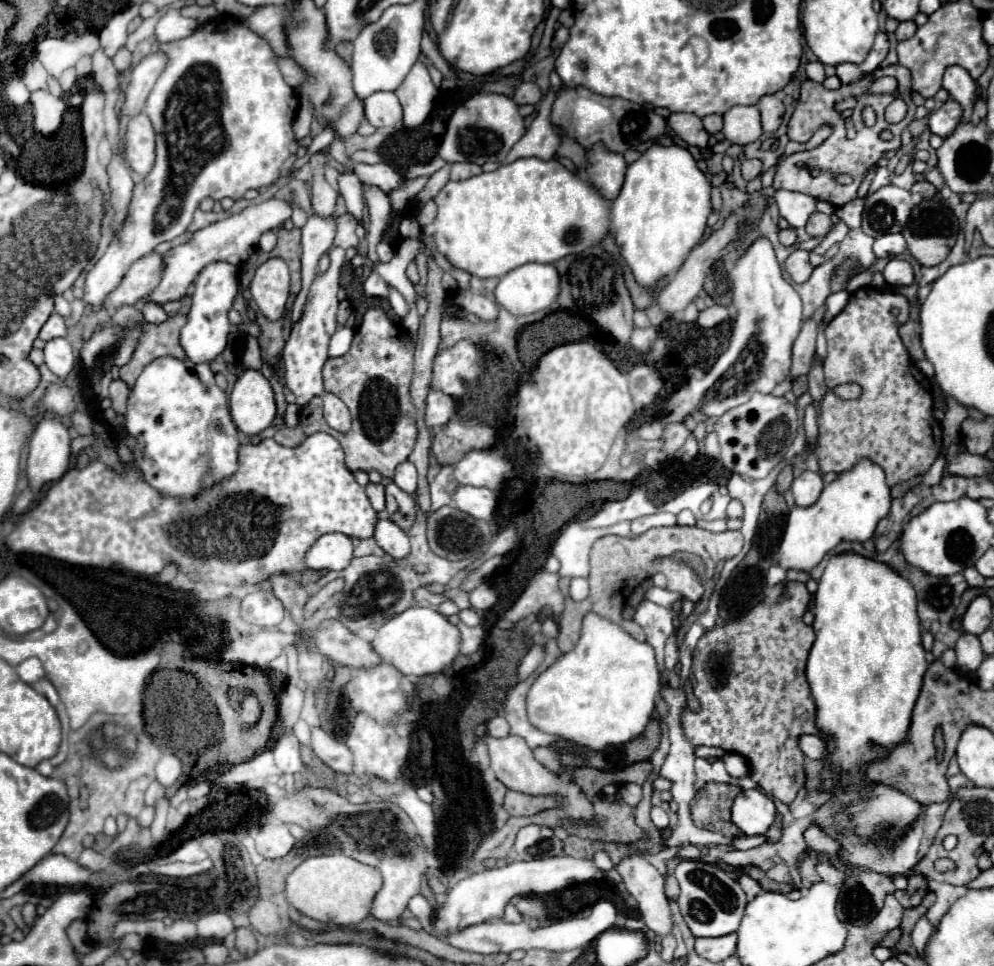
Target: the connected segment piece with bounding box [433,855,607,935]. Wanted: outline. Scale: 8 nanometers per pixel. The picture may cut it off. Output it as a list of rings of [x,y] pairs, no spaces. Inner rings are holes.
[[[569,855],[561,857],[545,857],[545,859],[533,859],[533,861],[519,861],[509,863],[505,867],[497,869],[485,869],[481,873],[473,873],[465,879],[461,879],[447,895],[445,903],[435,913],[435,929],[443,935],[445,931],[457,931],[461,927],[469,927],[475,923],[483,923],[491,917],[503,917],[503,909],[515,895],[543,895],[543,893],[555,893],[563,891],[565,887],[573,883],[587,883],[587,881],[599,881],[605,879],[607,873],[599,869],[593,859],[577,859]]]

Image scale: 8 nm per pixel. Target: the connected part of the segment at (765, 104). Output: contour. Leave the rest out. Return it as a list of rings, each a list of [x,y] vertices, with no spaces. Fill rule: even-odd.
[[[765,95],[759,103],[757,103],[759,111],[761,111],[761,121],[763,121],[763,131],[765,133],[773,133],[779,129],[785,107],[781,103],[781,99],[777,95]]]

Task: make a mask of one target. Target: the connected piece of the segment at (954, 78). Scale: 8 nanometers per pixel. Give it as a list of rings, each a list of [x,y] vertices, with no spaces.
[[[953,65],[943,75],[943,87],[963,107],[962,121],[969,121],[977,101],[977,81],[959,65]]]

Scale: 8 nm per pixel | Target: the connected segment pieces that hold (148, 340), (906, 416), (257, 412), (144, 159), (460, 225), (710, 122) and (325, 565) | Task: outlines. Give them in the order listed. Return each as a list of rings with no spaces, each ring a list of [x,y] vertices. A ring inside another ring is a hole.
[[[177,313],[161,325],[145,325],[145,335],[141,337],[133,359],[121,367],[121,379],[133,389],[141,371],[157,357],[175,357],[185,361],[185,351],[179,345],[179,331],[185,325],[185,315]]]
[[[863,287],[855,291],[847,303],[847,307],[827,325],[827,357],[823,361],[825,385],[827,393],[819,401],[819,445],[817,445],[817,461],[823,473],[843,473],[849,471],[863,459],[873,461],[885,471],[887,485],[893,487],[897,483],[905,483],[917,475],[925,475],[935,459],[941,453],[943,431],[933,417],[933,391],[931,381],[911,363],[907,349],[899,339],[899,327],[909,319],[909,301],[901,293],[879,291],[873,287]],[[897,307],[899,315],[893,317],[891,309]],[[843,383],[857,383],[863,391],[857,399],[841,399],[833,393],[833,387]]]
[[[245,371],[229,397],[231,417],[239,431],[259,435],[275,419],[275,399],[269,381],[259,371]]]
[[[137,115],[127,127],[127,163],[139,175],[147,175],[155,159],[155,131],[147,115]]]
[[[527,157],[527,159],[517,159],[517,161],[513,161],[513,163],[509,163],[509,165],[501,165],[499,169],[495,169],[495,171],[491,171],[491,173],[481,173],[481,175],[477,175],[477,177],[471,177],[471,179],[465,179],[465,181],[449,181],[437,195],[435,195],[435,203],[437,203],[437,217],[435,217],[435,221],[433,221],[433,225],[431,225],[431,233],[433,233],[433,237],[435,237],[435,245],[437,245],[437,251],[439,253],[443,253],[447,259],[449,259],[449,263],[453,265],[453,267],[459,267],[459,269],[465,269],[465,271],[469,271],[471,273],[471,281],[470,288],[473,288],[473,293],[481,293],[481,295],[485,295],[485,297],[489,297],[489,299],[493,299],[495,303],[497,303],[497,299],[495,299],[495,289],[497,289],[497,285],[499,285],[499,281],[501,281],[501,277],[505,275],[505,273],[509,273],[509,271],[513,271],[513,269],[517,269],[519,265],[523,265],[523,263],[529,263],[529,261],[537,261],[537,263],[555,263],[555,261],[559,261],[559,259],[563,259],[563,257],[567,257],[567,255],[575,255],[575,253],[581,253],[581,251],[585,251],[585,249],[589,249],[589,247],[597,247],[597,245],[601,245],[601,241],[609,235],[609,203],[607,203],[607,199],[589,183],[589,181],[585,181],[583,177],[579,177],[579,175],[575,175],[573,171],[569,171],[567,167],[563,167],[559,161],[555,161],[555,159],[551,159],[551,161],[543,161],[543,159],[537,159],[537,157]]]
[[[707,115],[707,117],[703,117],[703,125],[705,125],[705,131],[707,133],[719,133],[721,129],[723,129],[723,117],[719,117],[719,115]]]
[[[327,533],[321,535],[319,541],[305,553],[305,565],[309,569],[329,569],[341,571],[353,559],[353,545],[351,537],[341,533]]]

